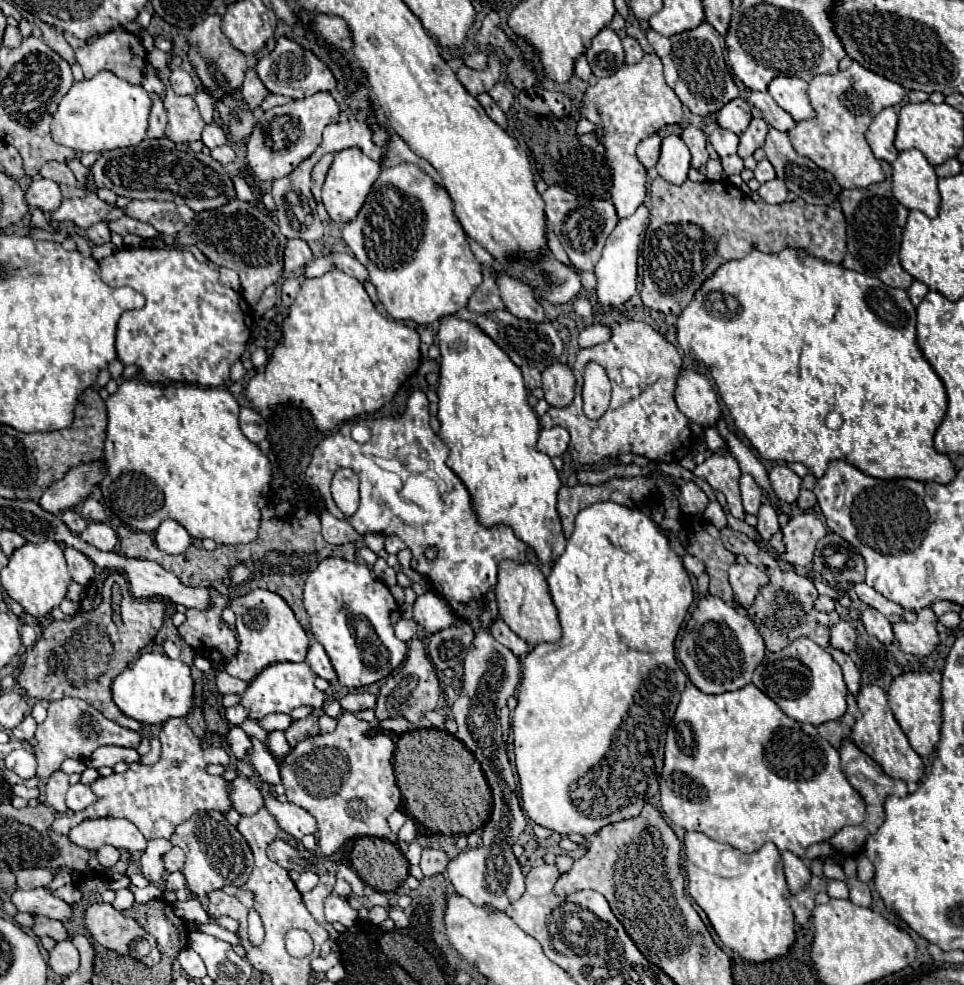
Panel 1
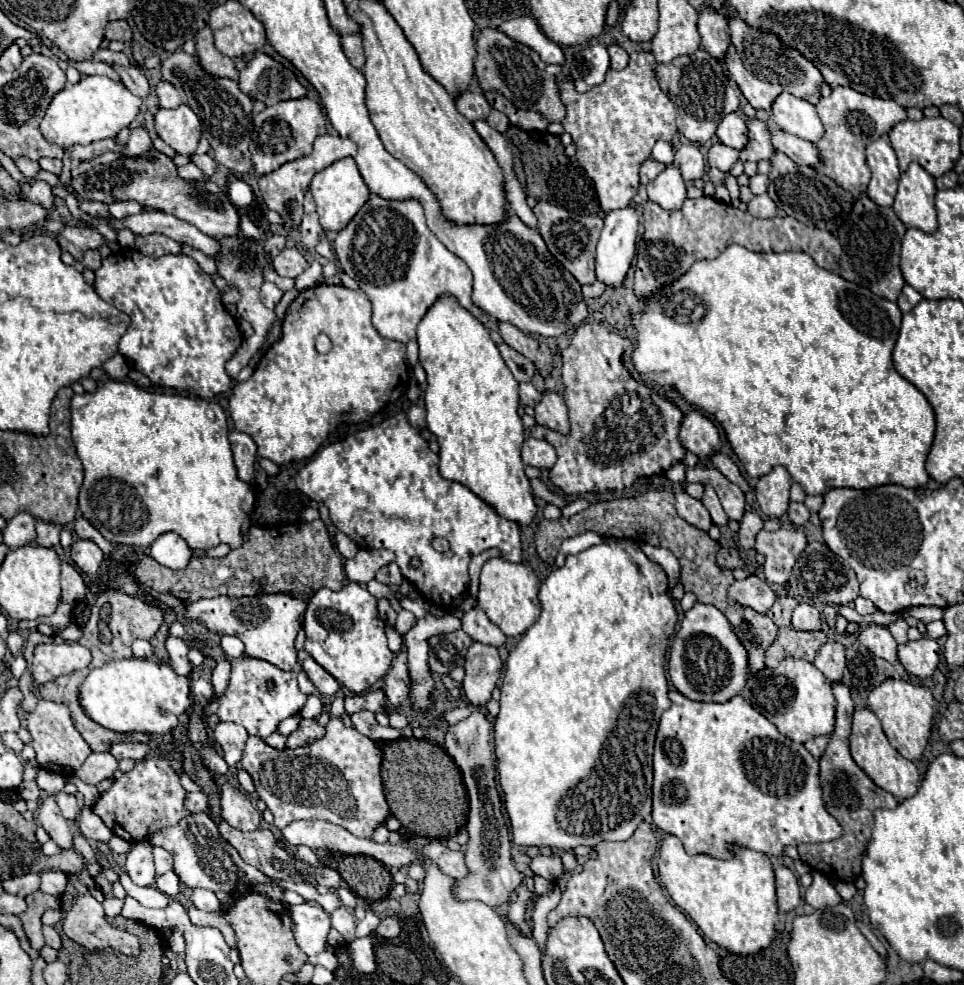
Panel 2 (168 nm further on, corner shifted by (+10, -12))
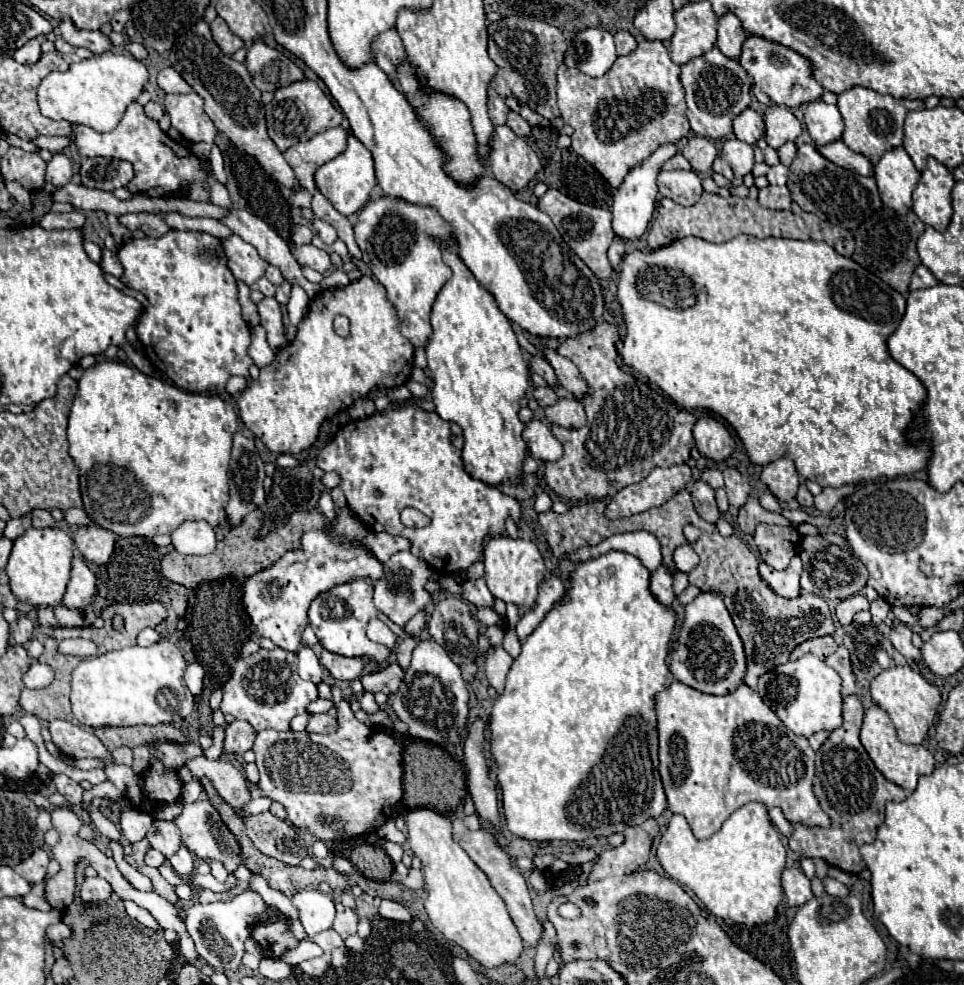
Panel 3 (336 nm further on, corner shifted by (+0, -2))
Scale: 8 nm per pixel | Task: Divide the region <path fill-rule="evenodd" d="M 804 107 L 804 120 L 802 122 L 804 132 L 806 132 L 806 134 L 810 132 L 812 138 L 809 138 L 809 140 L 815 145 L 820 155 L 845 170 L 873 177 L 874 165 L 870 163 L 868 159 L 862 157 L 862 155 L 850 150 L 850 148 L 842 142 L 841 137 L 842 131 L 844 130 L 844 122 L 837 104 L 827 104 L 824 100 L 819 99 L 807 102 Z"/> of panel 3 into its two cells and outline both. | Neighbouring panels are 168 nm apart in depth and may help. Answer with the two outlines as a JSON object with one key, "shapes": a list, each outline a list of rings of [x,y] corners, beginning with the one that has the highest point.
{"shapes":[[[[812,100],[805,104],[804,132],[810,132],[810,142],[824,145],[841,140],[844,122],[837,104],[827,104],[824,100]]],[[[841,140],[827,142],[827,144],[814,144],[820,155],[830,162],[840,166],[845,170],[850,170],[856,174],[873,177],[874,165],[862,155],[854,152]]]]}

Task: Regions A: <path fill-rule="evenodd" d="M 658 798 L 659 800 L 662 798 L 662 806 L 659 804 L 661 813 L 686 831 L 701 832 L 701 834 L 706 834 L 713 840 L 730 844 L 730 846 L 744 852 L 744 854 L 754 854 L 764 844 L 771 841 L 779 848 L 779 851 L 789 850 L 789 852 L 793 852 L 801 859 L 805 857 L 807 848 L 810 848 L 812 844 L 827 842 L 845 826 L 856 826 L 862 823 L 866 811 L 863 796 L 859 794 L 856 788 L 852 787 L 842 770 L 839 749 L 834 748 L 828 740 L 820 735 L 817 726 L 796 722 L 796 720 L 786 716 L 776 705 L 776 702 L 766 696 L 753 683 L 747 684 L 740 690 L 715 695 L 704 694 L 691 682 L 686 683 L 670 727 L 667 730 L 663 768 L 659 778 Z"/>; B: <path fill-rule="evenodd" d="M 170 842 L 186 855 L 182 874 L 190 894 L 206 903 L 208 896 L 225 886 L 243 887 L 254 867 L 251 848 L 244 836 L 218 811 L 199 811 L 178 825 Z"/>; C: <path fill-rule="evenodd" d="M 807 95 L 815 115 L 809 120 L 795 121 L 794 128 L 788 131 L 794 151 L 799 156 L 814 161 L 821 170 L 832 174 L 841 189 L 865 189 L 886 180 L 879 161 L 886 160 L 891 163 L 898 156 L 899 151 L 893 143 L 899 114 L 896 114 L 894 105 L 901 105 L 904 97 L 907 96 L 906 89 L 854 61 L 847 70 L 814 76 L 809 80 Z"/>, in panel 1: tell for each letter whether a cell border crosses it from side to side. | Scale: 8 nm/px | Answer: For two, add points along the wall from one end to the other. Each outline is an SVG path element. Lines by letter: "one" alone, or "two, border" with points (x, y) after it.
A: one
B: one
C: two, border (893, 106), (884, 107), (869, 122), (864, 132), (867, 144), (873, 155), (879, 160)

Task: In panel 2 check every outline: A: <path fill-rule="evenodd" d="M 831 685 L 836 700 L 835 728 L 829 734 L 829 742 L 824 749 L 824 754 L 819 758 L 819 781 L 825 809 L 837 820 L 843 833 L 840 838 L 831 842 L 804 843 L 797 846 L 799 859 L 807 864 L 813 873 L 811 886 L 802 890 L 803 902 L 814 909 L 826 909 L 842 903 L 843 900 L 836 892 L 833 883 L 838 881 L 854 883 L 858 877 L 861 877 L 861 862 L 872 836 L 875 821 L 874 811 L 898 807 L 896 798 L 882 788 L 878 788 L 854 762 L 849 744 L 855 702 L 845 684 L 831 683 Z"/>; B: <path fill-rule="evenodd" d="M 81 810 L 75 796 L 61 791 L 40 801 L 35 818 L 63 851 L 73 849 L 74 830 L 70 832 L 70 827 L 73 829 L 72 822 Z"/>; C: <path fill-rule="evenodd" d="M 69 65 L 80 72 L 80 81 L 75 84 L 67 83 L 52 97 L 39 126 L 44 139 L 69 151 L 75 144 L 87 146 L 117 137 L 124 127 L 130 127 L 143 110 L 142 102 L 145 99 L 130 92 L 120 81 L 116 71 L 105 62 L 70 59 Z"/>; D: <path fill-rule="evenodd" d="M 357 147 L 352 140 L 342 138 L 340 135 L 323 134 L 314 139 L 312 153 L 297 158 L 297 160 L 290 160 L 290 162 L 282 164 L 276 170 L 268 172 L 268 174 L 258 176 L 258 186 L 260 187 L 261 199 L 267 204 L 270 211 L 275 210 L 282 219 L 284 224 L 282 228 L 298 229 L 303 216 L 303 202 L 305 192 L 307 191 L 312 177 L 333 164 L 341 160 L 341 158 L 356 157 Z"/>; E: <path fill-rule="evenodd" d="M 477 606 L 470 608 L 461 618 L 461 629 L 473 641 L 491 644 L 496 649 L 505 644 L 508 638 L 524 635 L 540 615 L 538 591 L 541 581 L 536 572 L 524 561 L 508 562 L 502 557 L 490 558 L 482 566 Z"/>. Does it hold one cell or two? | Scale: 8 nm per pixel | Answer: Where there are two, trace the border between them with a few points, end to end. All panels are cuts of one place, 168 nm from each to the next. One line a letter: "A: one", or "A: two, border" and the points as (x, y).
A: two, border (812, 872), (814, 870), (819, 871), (832, 883)
B: two, border (54, 796), (59, 811), (71, 822)
C: two, border (81, 75), (107, 75), (119, 80)
D: one
E: two, border (477, 604), (492, 622), (507, 638)

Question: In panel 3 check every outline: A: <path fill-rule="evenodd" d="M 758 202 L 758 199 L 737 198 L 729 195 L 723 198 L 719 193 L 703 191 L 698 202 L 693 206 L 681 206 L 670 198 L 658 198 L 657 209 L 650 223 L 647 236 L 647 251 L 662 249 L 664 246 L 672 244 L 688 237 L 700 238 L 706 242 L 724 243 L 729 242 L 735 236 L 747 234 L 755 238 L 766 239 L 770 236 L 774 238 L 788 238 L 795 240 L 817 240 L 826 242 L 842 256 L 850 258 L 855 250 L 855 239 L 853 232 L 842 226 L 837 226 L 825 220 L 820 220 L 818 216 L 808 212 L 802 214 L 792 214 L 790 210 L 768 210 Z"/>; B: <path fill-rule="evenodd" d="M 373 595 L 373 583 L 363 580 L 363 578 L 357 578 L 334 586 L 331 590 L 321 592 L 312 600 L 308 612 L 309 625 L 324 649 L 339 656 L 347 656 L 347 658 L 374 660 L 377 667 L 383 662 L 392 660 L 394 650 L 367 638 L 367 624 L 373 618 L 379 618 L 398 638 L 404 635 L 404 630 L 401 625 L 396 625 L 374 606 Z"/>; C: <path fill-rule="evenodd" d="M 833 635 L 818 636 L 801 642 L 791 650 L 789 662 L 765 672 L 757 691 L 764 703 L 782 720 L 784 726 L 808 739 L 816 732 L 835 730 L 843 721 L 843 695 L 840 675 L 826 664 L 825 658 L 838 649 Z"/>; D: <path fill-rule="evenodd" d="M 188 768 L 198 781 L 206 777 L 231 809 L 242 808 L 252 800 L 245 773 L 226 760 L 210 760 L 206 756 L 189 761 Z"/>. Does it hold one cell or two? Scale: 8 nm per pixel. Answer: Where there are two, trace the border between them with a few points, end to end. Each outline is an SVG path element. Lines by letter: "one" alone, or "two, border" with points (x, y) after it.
A: one
B: one
C: two, border (824, 660), (809, 652), (789, 661)
D: one

